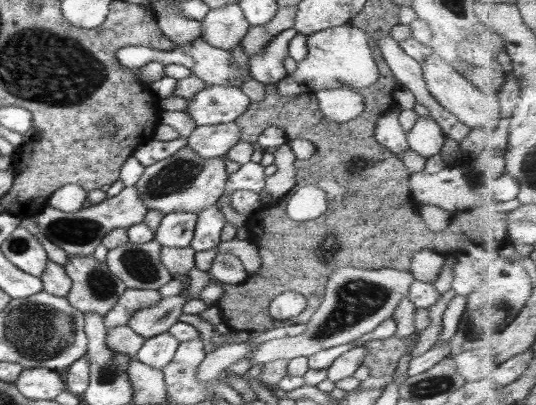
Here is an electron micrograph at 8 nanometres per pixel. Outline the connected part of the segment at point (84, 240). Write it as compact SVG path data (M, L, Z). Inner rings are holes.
M131 186L123 187L116 196L107 196L100 204L87 204L78 212L62 212L46 205L35 217L38 221L38 232L44 238L63 248L68 255L88 256L96 250L106 234L118 228L127 230L133 224L142 223L147 211L147 206L139 199L136 187Z

